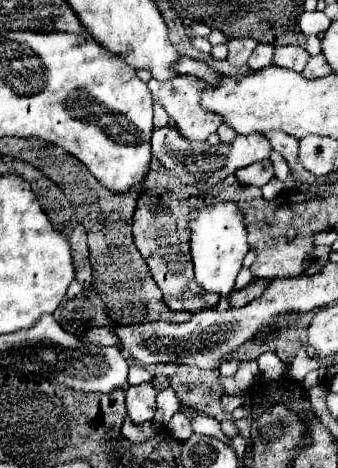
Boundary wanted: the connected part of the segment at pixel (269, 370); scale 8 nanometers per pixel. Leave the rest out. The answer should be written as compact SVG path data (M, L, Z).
M262 354L258 358L258 364L260 364L260 372L262 376L270 378L270 380L276 380L280 378L282 374L286 374L286 366L274 356L274 354Z

